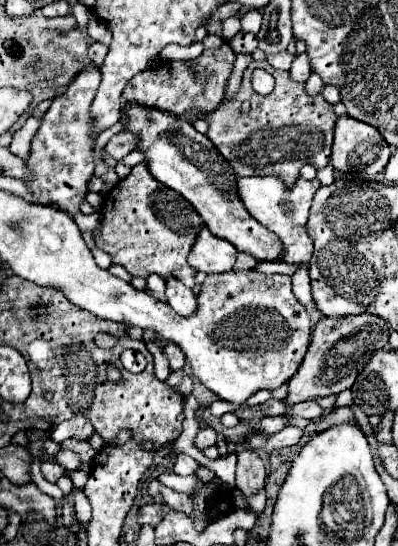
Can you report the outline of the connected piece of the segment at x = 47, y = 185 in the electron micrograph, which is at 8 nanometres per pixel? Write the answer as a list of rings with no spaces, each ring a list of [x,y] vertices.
[[[93,67],[83,71],[63,95],[55,97],[49,111],[43,115],[43,123],[31,141],[31,157],[27,167],[35,173],[35,179],[27,181],[35,199],[41,205],[53,205],[65,209],[69,215],[79,213],[79,203],[85,199],[87,183],[93,175],[95,161],[95,137],[91,137],[91,103],[101,83],[101,69]]]

